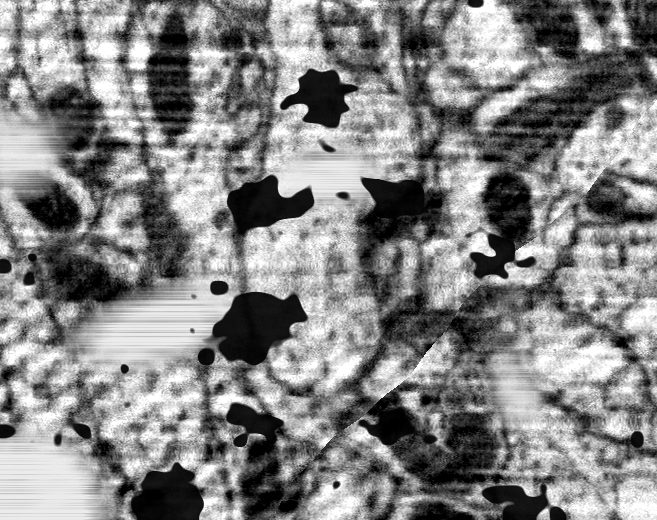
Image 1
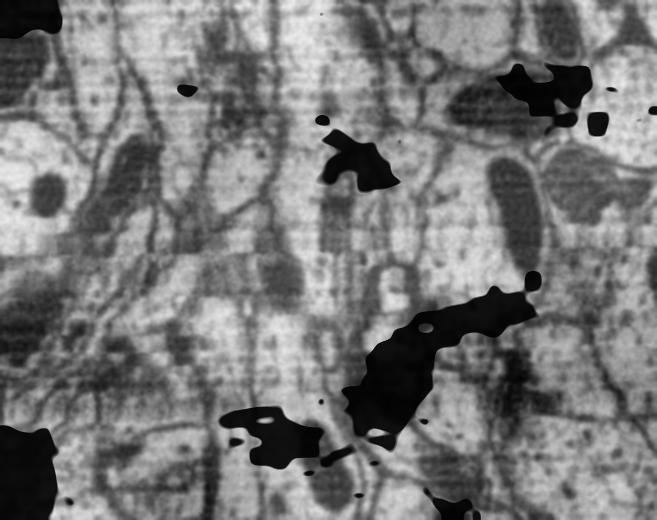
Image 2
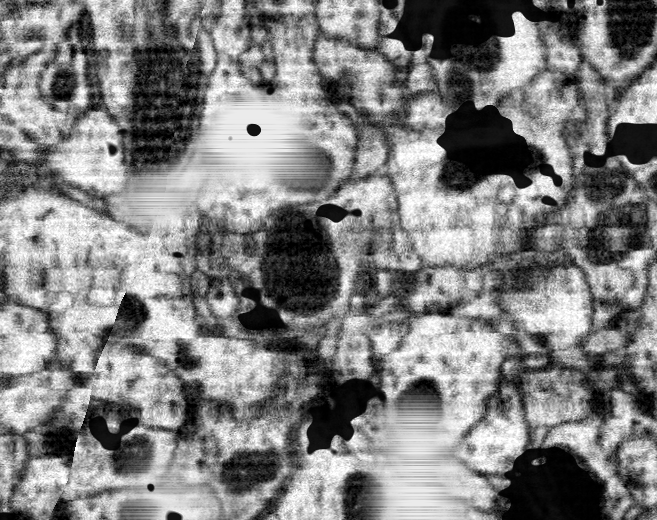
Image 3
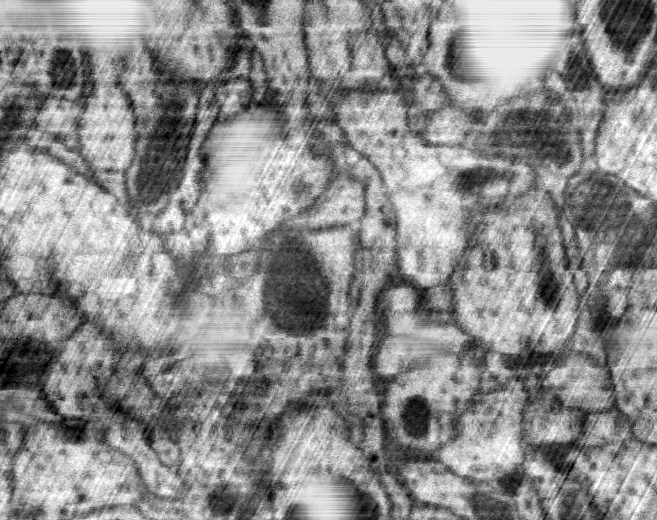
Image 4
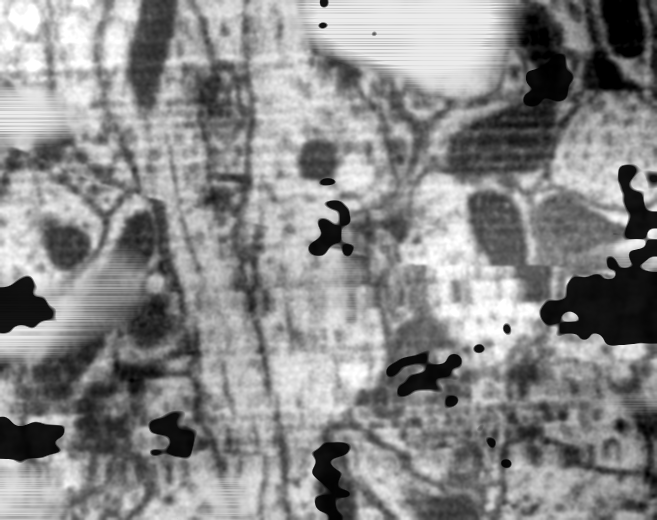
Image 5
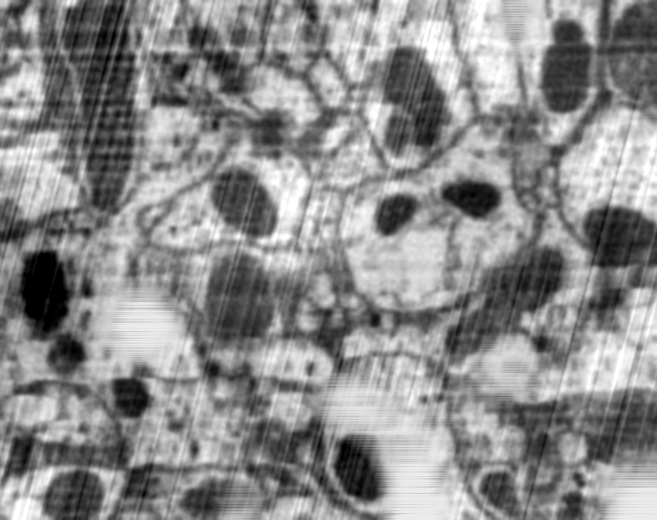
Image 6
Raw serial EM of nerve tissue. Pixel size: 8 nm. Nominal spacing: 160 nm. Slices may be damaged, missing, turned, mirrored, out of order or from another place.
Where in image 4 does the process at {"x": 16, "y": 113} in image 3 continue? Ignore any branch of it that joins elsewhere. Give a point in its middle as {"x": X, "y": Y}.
{"x": 61, "y": 117}

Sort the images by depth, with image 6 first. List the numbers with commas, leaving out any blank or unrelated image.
6, 3, 4, 2, 5, 1

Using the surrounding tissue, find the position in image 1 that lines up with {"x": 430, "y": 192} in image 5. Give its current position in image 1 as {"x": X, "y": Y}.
{"x": 451, "y": 185}

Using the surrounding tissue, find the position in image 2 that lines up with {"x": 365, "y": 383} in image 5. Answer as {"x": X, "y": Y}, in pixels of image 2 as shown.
{"x": 347, "y": 330}

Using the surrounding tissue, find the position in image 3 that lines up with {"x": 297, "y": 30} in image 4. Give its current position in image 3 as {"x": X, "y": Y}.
{"x": 303, "y": 14}

